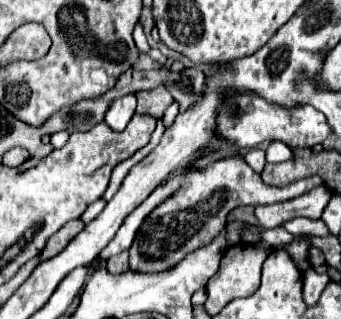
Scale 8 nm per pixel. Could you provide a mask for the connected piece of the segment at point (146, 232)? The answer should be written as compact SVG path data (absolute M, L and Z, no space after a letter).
M241 155L223 157L215 163L209 163L201 171L193 171L187 181L181 185L175 197L169 197L147 217L143 227L139 229L129 255L131 255L131 269L141 273L161 273L173 269L181 263L189 253L209 245L227 223L227 215L231 209L239 205L267 205L279 203L293 197L299 197L315 187L323 185L321 177L307 177L303 181L295 181L285 187L271 187L263 183L259 173L255 173Z

